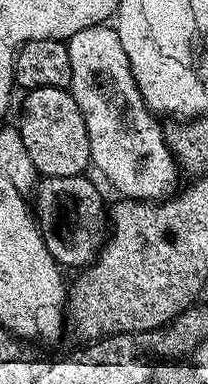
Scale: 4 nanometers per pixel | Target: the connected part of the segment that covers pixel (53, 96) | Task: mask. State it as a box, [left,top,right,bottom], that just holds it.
[16,87,91,177]

